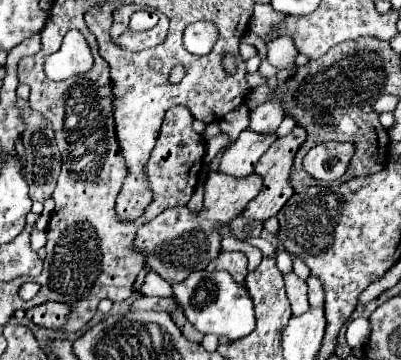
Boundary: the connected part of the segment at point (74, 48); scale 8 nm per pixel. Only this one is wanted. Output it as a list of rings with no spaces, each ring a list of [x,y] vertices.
[[[76,29],[68,31],[61,50],[47,56],[44,67],[48,77],[54,81],[87,74],[93,68],[93,56],[83,34]]]

